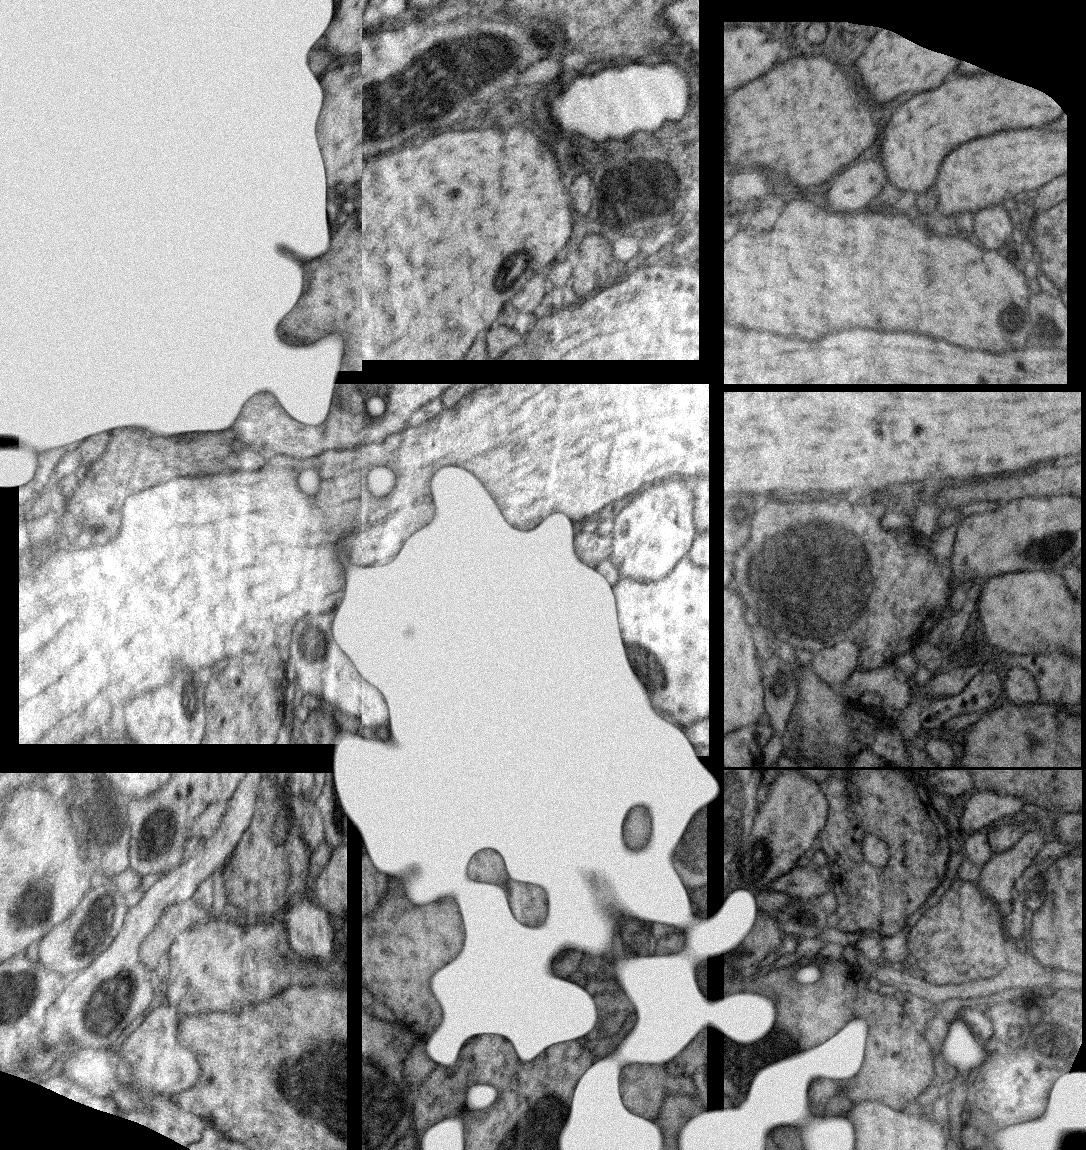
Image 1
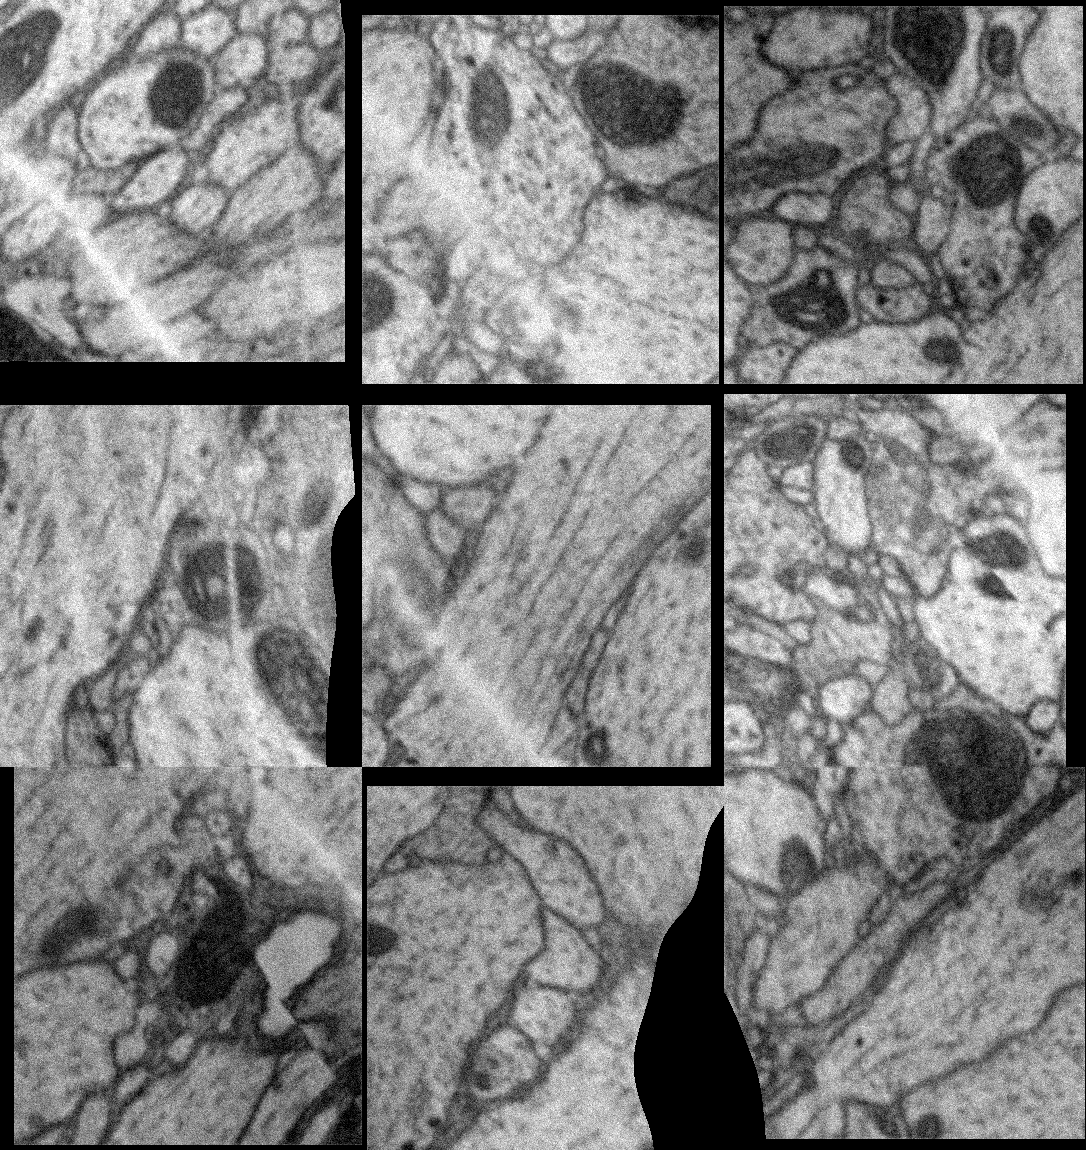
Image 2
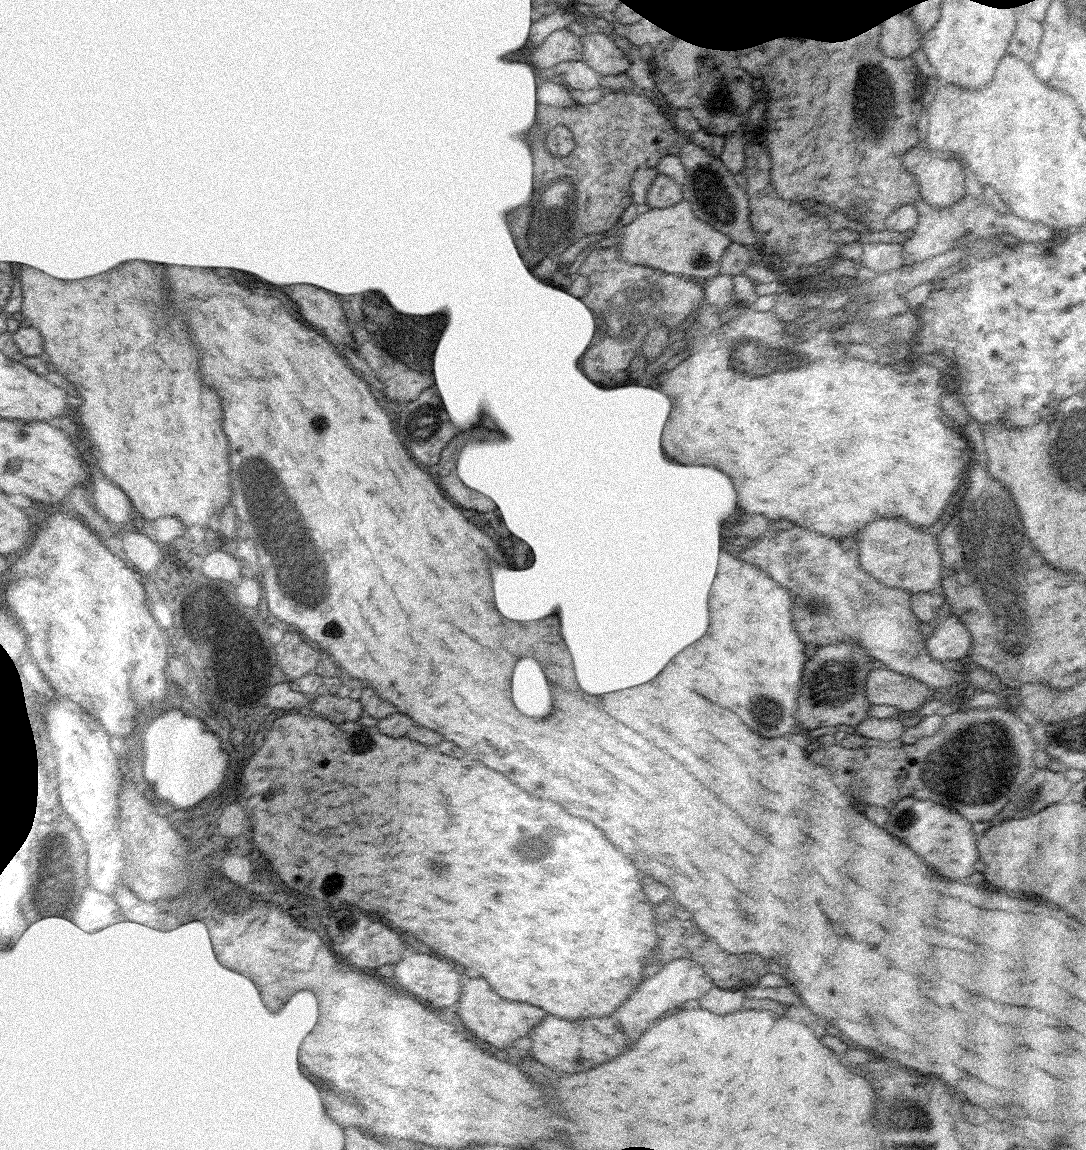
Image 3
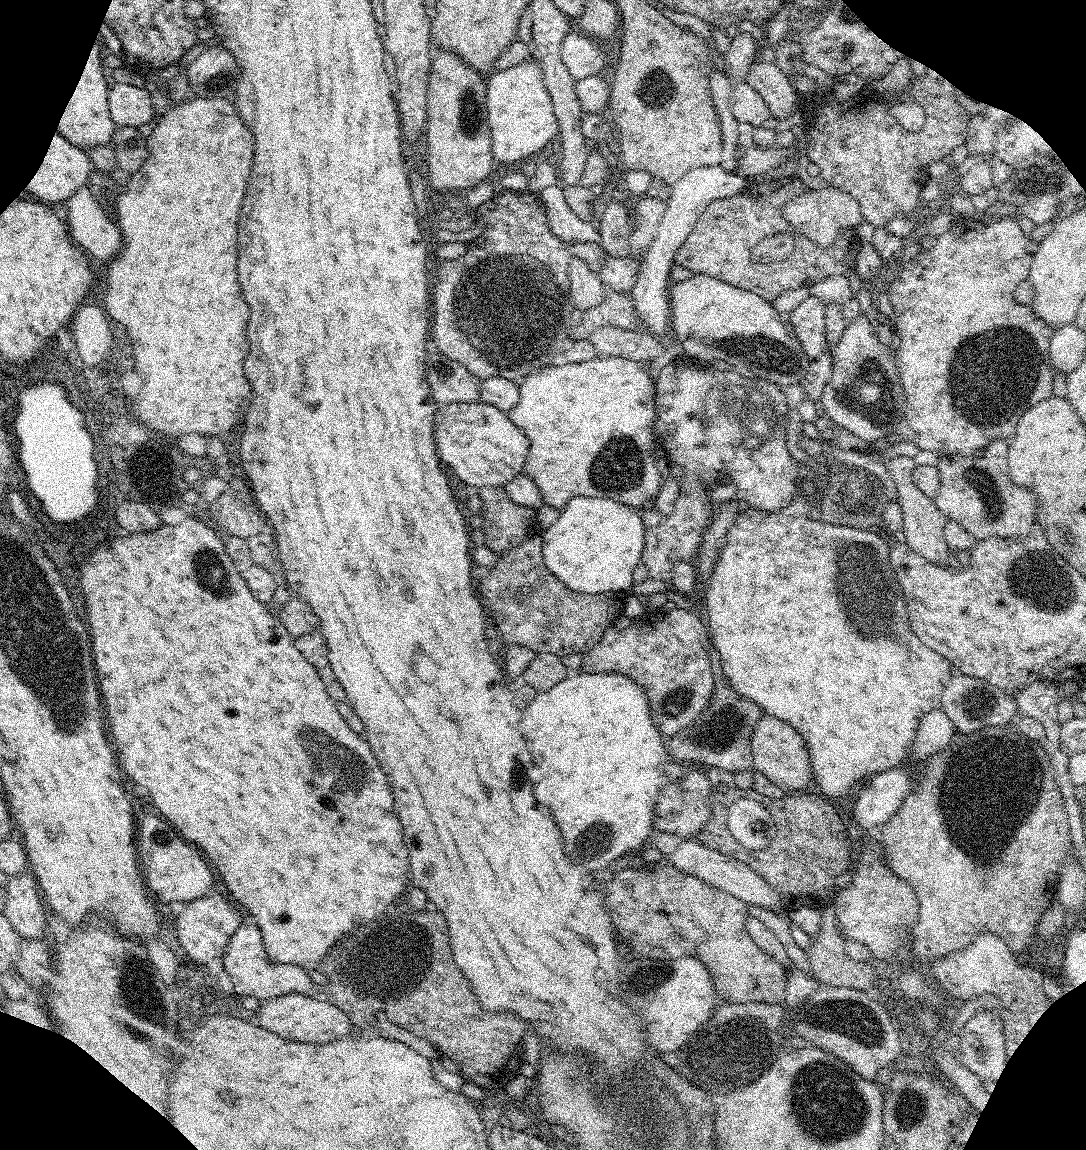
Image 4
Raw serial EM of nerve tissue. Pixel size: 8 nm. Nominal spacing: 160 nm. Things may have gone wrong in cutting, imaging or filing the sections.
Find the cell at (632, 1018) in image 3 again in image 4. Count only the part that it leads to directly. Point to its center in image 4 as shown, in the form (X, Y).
(294, 1017)

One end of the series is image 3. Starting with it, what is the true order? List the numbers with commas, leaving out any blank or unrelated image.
3, 2, 1, 4

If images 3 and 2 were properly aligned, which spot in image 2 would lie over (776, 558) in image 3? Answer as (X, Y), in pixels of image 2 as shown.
(764, 332)

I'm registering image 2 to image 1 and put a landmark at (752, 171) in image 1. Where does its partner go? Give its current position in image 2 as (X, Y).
(178, 1085)

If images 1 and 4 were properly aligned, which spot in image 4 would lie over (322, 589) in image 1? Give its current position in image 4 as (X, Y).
(553, 822)

